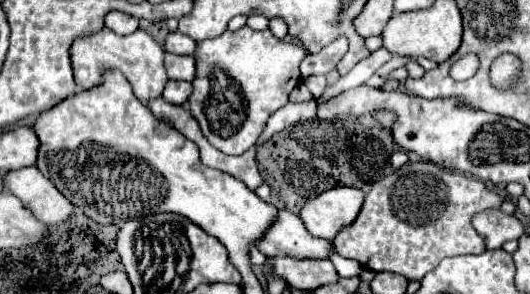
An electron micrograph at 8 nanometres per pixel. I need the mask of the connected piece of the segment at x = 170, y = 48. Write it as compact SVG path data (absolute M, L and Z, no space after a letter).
M179 31L169 33L167 39L165 39L165 51L167 51L167 53L175 53L175 55L193 55L195 49L197 49L197 43L195 43L191 37L187 37L187 35L179 33Z

